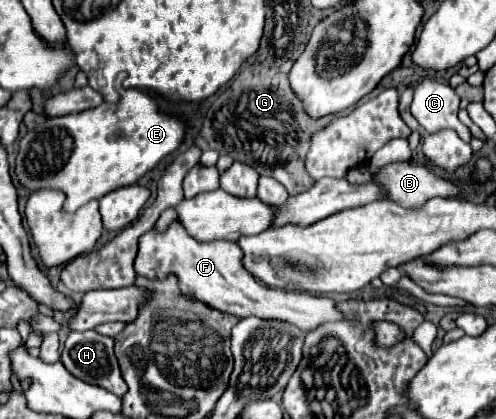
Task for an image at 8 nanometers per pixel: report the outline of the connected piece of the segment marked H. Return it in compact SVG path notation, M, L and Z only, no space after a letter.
M86 330L86 332L70 332L68 334L68 340L64 344L64 350L62 350L62 364L66 366L66 370L70 374L74 374L76 378L88 382L88 384L94 384L94 386L100 386L116 396L124 396L128 386L120 374L120 368L118 368L118 360L114 356L114 340L108 338L108 336L100 336L98 332L94 330Z

